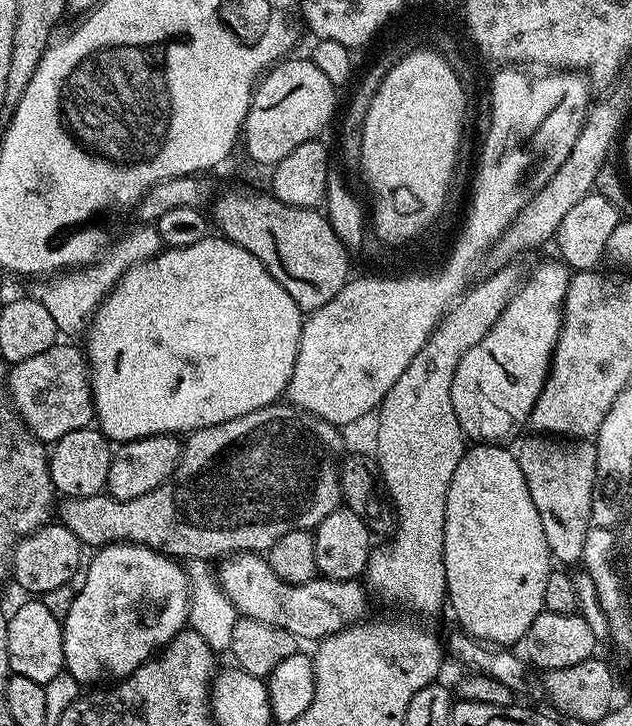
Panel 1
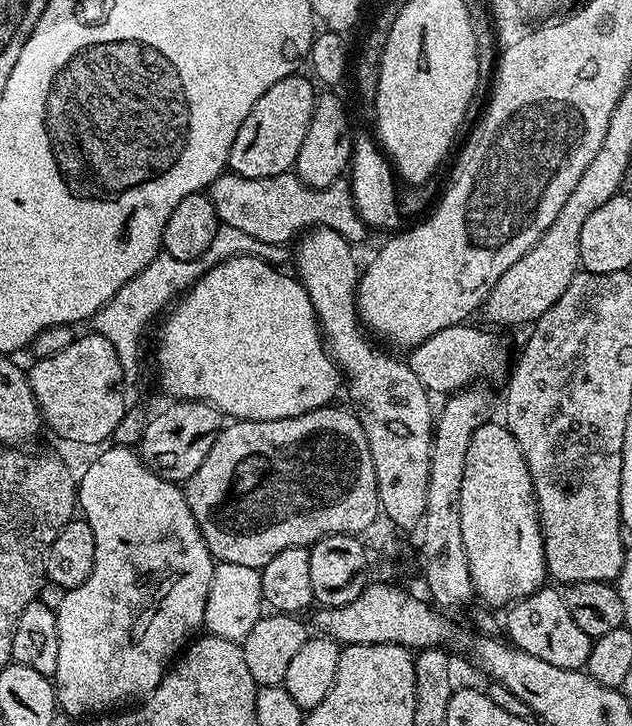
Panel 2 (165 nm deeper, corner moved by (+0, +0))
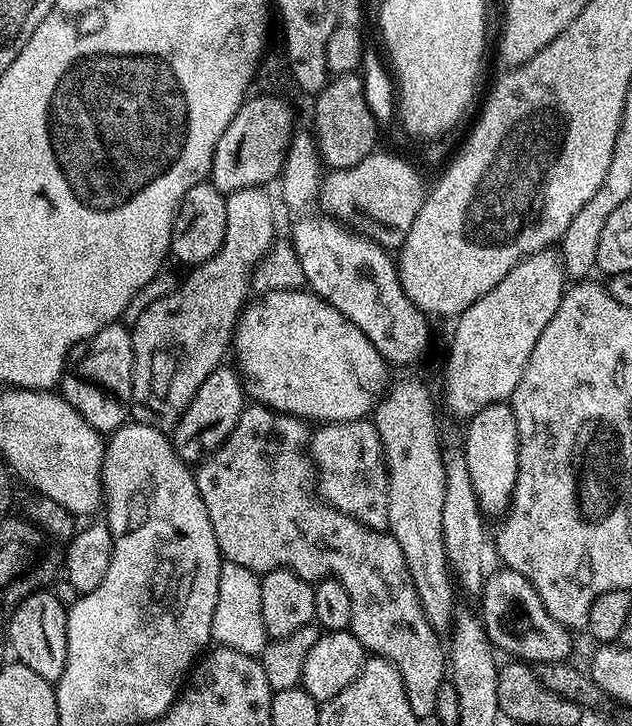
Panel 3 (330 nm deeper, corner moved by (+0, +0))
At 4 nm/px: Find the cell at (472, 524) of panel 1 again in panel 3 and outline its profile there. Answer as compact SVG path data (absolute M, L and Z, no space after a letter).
M511 403L491 404L467 421L468 433L462 437L466 454L466 470L470 470L470 482L474 482L474 494L485 517L499 517L507 509L518 478L518 426Z

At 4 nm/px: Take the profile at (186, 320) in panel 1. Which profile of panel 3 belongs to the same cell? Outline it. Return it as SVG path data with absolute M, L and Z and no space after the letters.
M274 290L273 292L265 292L259 298L253 299L251 303L245 307L240 314L240 320L236 324L236 332L234 335L234 356L236 352L235 367L240 373L240 378L244 382L244 391L257 404L264 404L268 408L273 408L276 412L285 412L291 416L299 416L302 420L309 422L323 422L325 424L340 424L344 420L362 420L365 419L380 403L385 391L386 383L384 379L388 376L390 365L384 359L383 354L374 346L374 342L370 342L370 338L366 338L366 334L362 334L362 330L358 330L358 326L354 326L354 322L350 322L350 318L346 318L338 310L334 310L334 306L330 306L321 296L316 295L311 290Z

